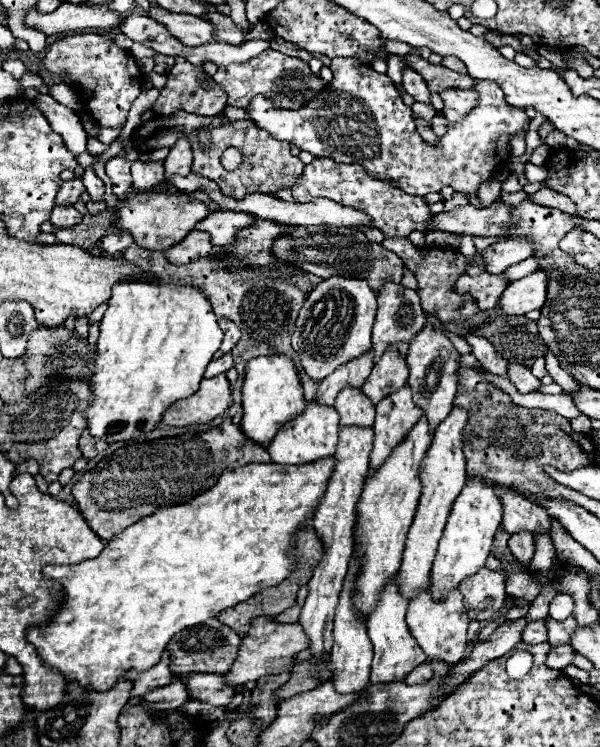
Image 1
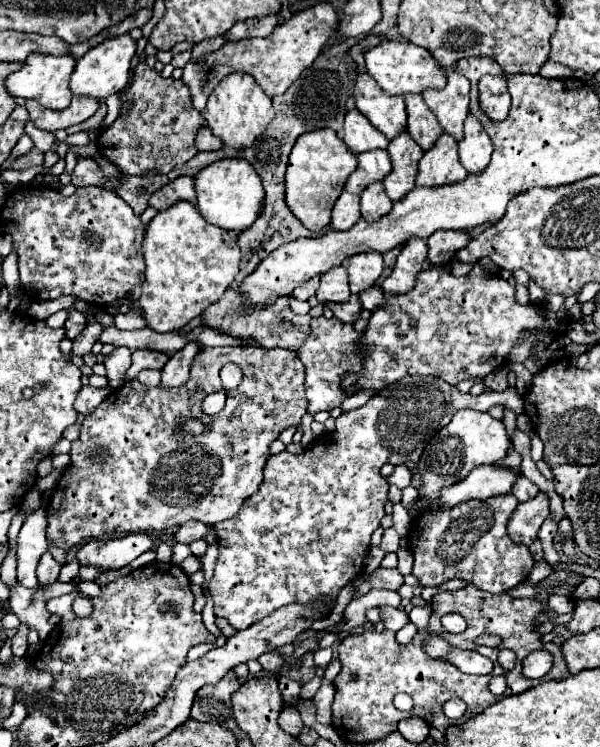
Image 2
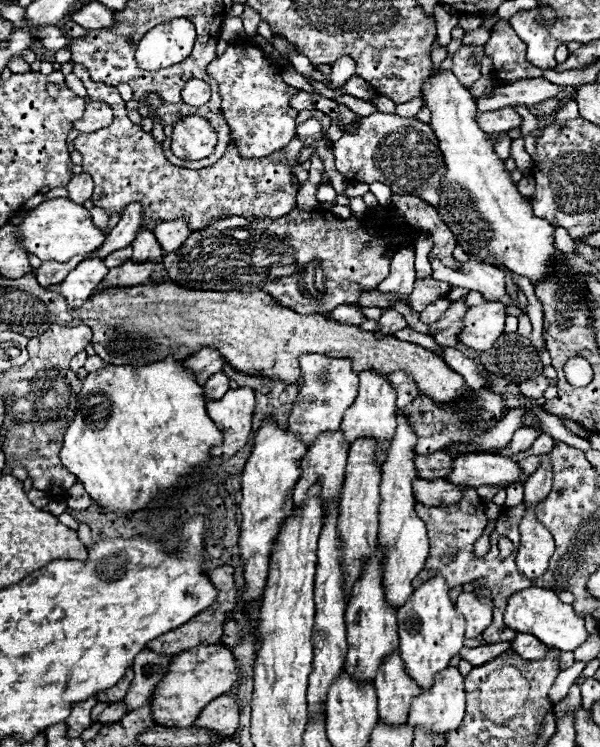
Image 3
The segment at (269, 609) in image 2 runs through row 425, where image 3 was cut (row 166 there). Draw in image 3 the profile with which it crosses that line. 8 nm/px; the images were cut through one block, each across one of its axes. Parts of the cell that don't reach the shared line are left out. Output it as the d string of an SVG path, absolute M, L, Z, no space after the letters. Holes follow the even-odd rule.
M376 112L360 120L358 134L346 134L340 142L334 142L332 148L336 154L338 172L348 180L366 184L382 182L390 186L394 194L414 194L438 208L438 186L446 172L446 164L444 156L440 156L440 144L430 124L424 124L416 118L400 118L396 114Z

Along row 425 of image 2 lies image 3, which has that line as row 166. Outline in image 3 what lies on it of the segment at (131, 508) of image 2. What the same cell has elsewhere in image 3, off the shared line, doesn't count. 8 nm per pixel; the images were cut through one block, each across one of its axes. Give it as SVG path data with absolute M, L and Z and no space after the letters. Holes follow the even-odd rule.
M80 64L72 66L74 74L84 82L88 96L92 100L102 100L116 110L114 122L108 128L92 134L80 134L74 140L74 146L84 160L84 172L94 178L94 206L104 208L106 212L122 212L122 206L138 200L144 206L144 220L184 218L192 230L202 230L226 216L244 216L246 220L276 220L296 208L298 188L292 182L292 168L298 166L298 156L304 148L304 142L298 136L294 136L292 142L280 152L264 158L242 158L238 148L230 142L226 146L226 154L216 164L200 170L180 168L166 160L162 144L156 142L152 134L144 132L140 124L132 124L128 120L124 100L114 86L90 80L88 70Z

